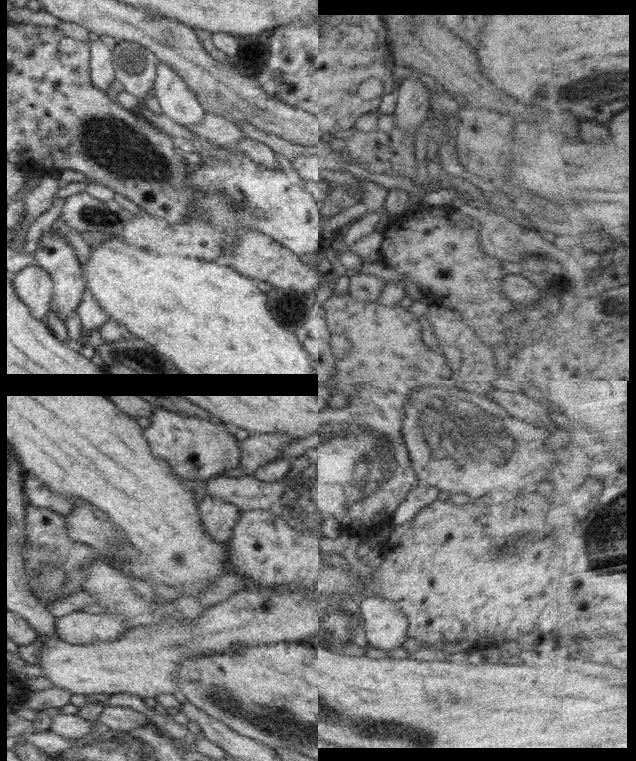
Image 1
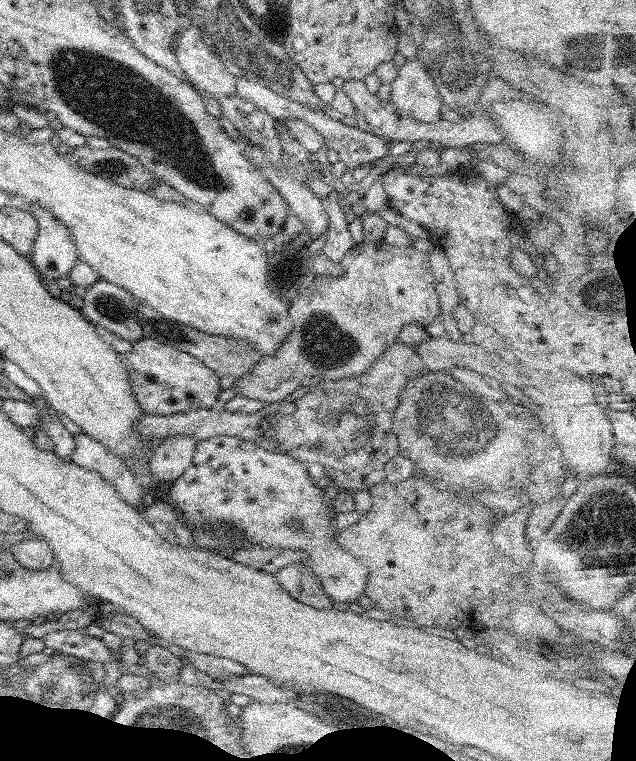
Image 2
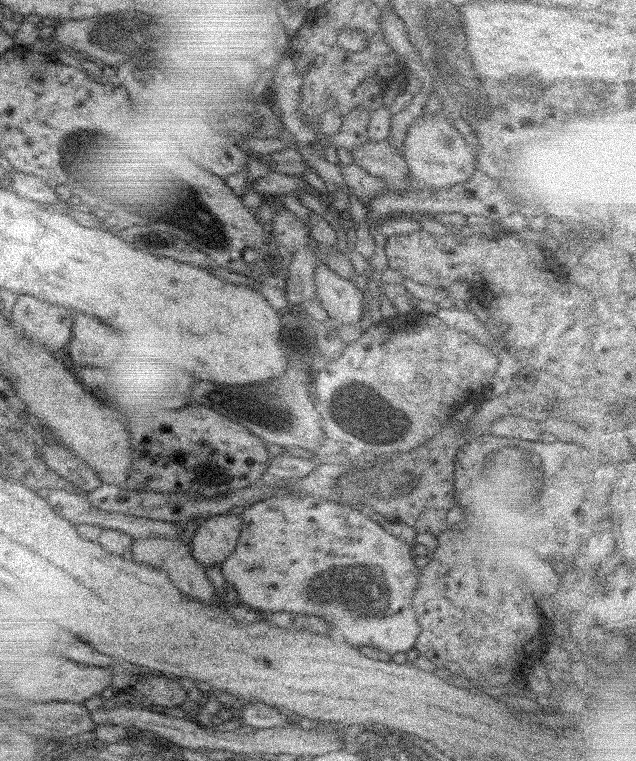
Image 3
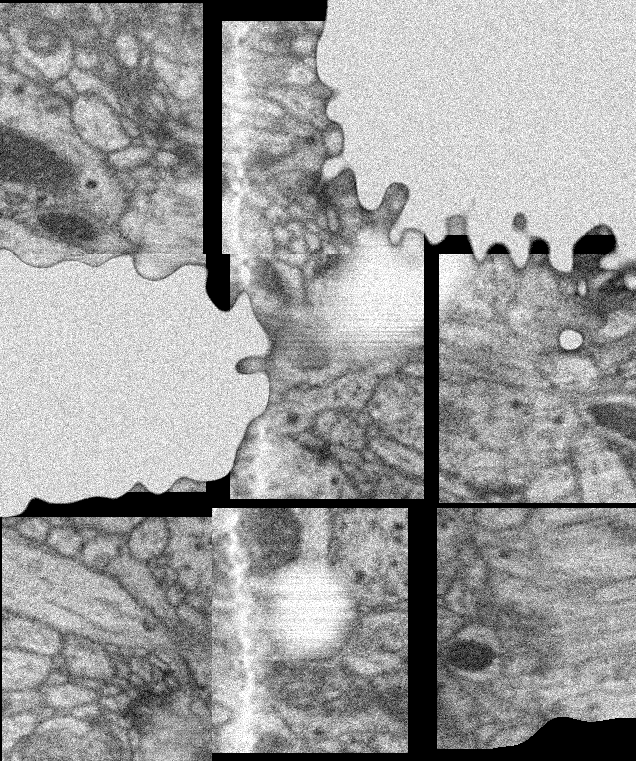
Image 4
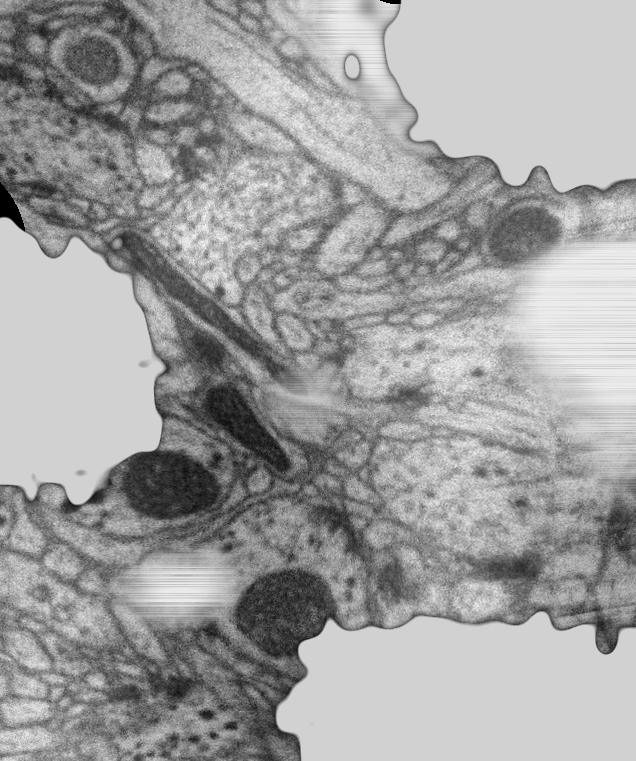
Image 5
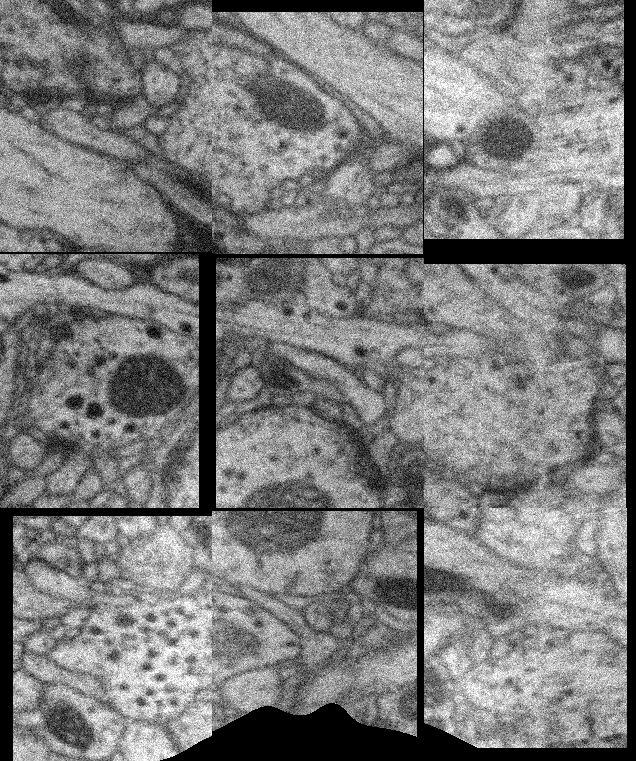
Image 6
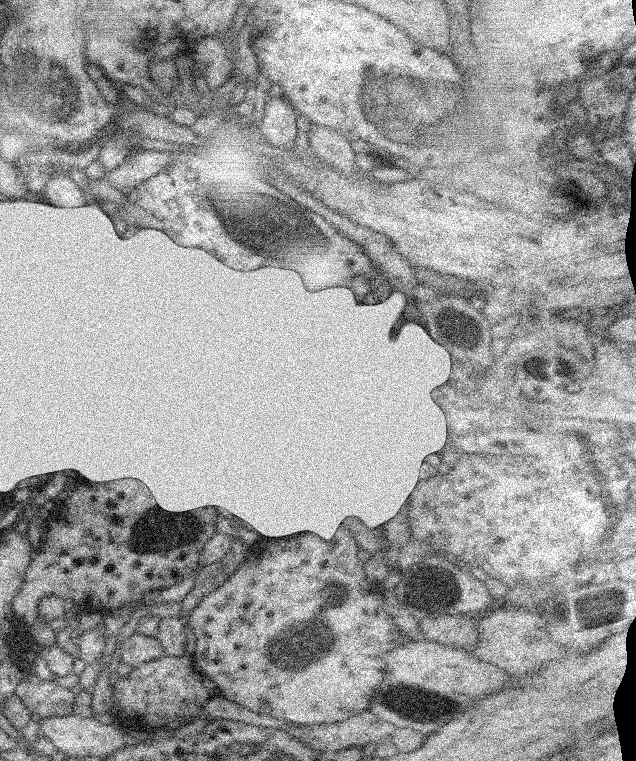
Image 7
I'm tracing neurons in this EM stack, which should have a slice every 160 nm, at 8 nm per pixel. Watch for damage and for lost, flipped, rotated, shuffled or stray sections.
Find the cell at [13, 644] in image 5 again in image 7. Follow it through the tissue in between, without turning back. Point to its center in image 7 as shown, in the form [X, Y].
[77, 738]

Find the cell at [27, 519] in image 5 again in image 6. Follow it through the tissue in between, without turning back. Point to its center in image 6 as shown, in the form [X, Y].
[25, 452]

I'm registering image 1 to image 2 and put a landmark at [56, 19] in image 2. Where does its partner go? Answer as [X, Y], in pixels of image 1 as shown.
[62, 81]

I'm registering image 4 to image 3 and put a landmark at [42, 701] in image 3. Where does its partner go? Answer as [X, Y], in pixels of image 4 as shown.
[12, 685]

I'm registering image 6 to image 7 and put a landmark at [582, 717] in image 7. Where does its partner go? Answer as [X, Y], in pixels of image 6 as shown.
[545, 597]

